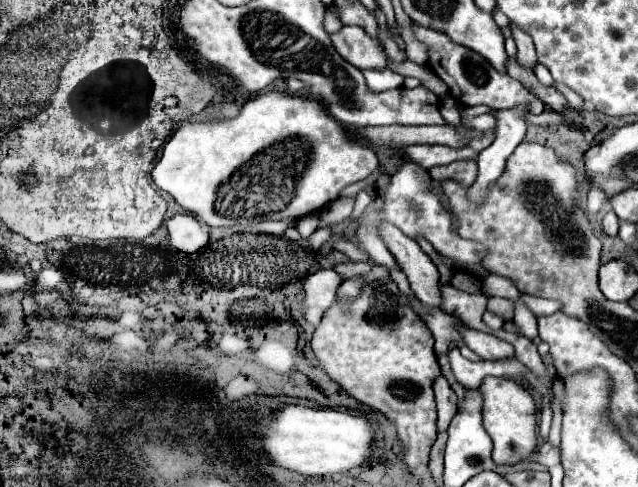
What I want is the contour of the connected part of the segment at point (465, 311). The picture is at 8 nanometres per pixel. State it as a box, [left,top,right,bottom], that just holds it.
[441,284,487,330]

